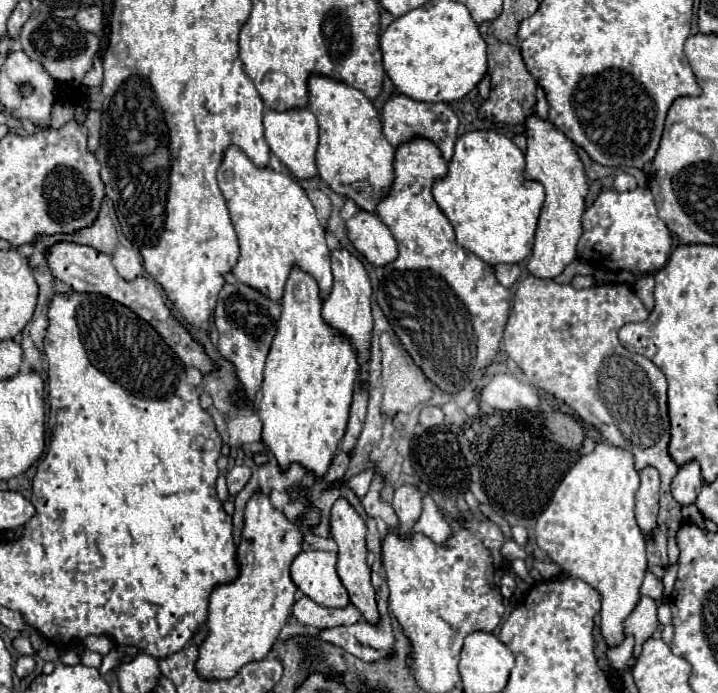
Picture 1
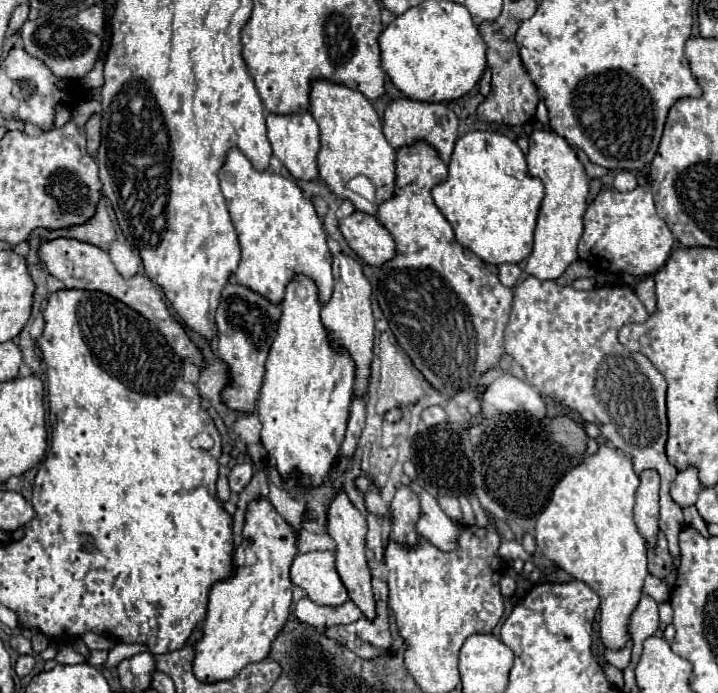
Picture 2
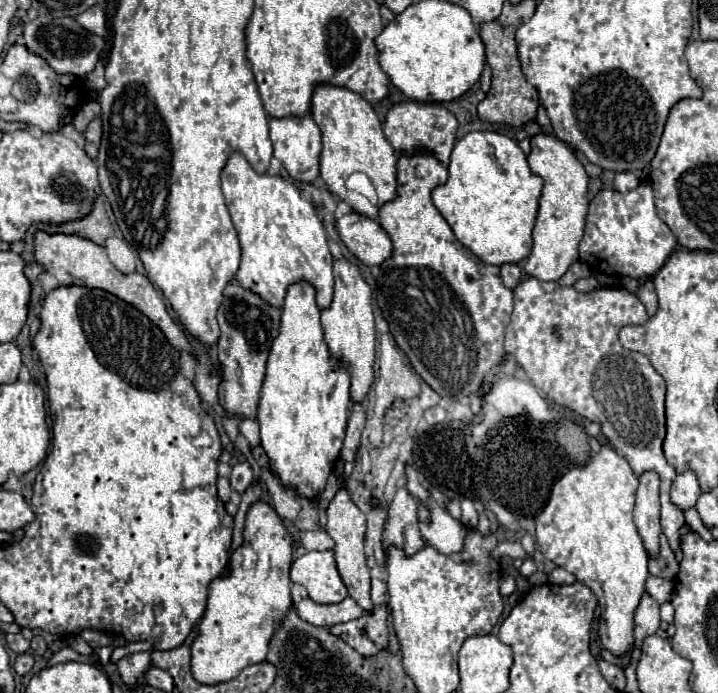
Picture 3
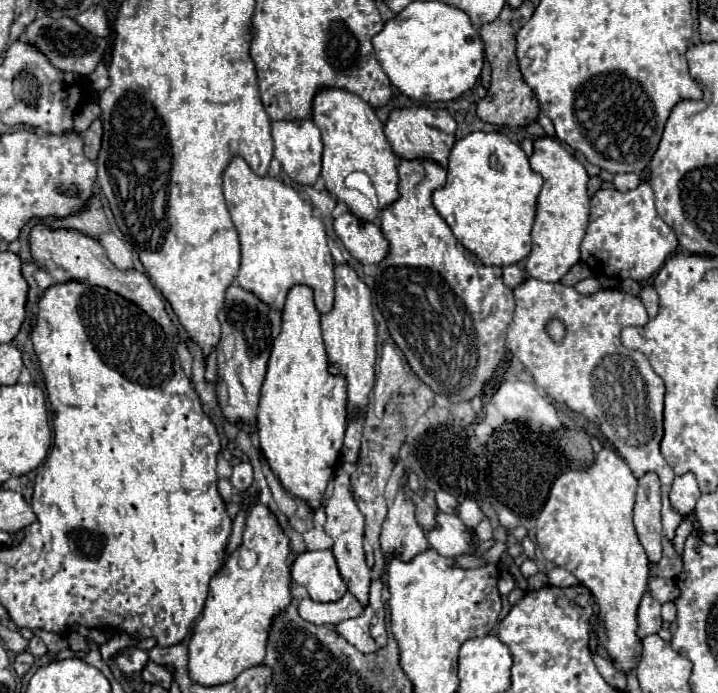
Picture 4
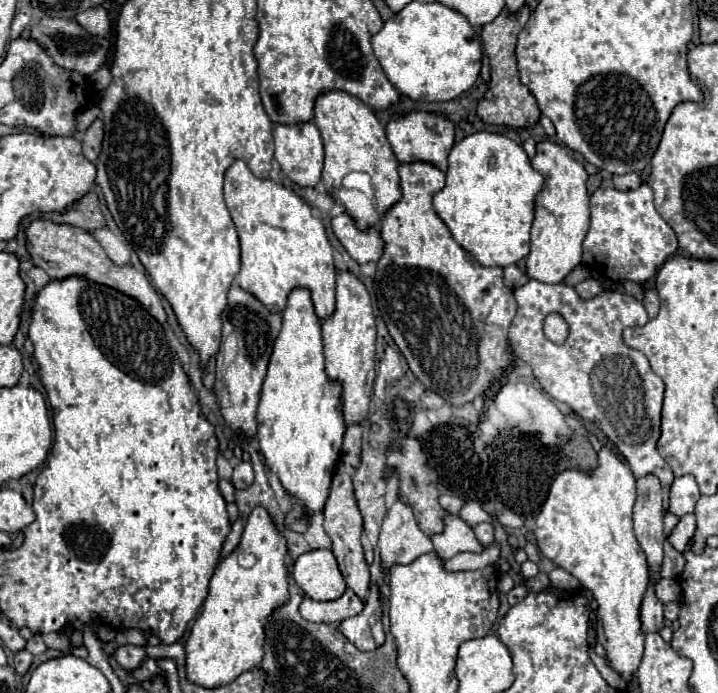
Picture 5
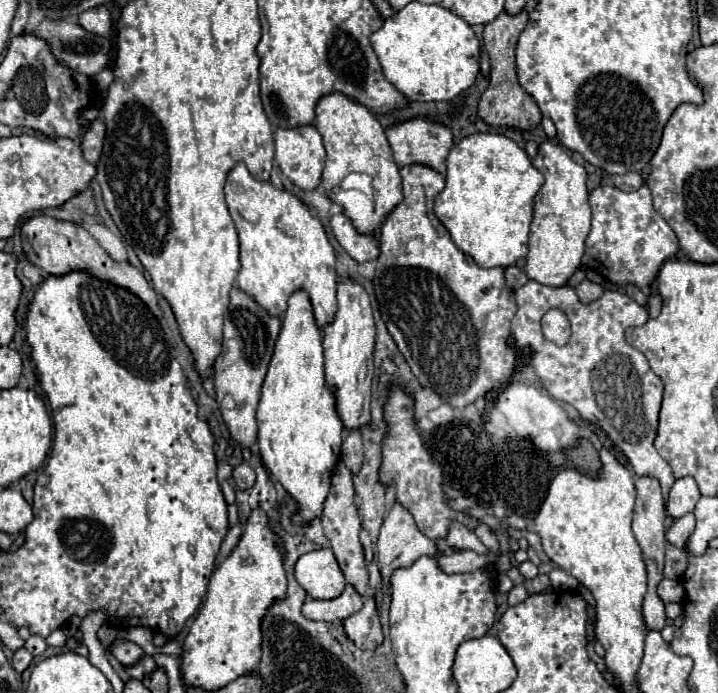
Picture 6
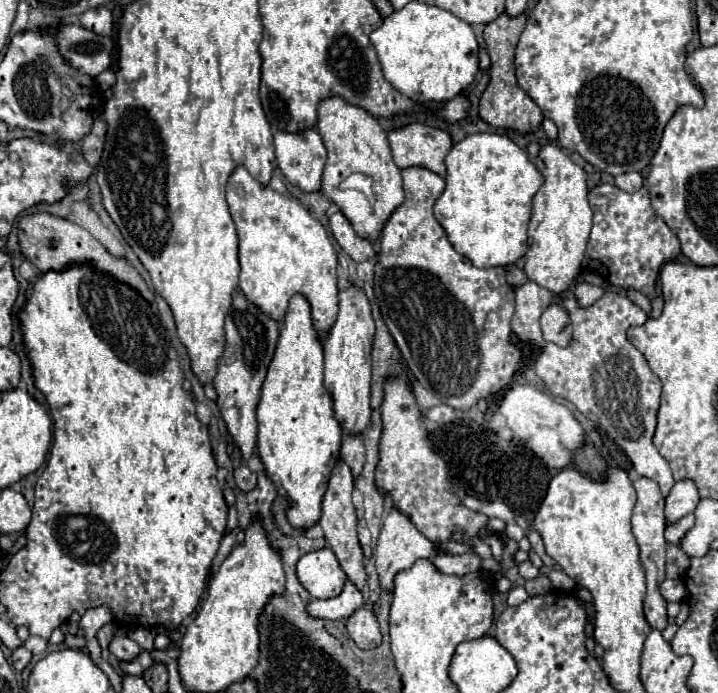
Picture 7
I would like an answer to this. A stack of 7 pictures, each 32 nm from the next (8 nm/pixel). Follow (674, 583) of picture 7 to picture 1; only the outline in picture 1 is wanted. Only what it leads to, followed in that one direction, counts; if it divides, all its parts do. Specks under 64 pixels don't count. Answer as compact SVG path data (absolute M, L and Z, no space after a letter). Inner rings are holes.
M646 572L646 578L644 578L644 584L642 584L640 592L644 596L654 598L654 600L664 600L664 584L662 584L660 578L652 576L652 572Z

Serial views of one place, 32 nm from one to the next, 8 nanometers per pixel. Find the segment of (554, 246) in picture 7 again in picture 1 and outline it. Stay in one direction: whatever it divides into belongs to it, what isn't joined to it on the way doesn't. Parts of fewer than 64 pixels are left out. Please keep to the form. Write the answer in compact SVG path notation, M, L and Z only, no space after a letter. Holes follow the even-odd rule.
M536 114L528 116L526 120L526 140L528 140L528 150L526 150L526 178L530 180L538 180L542 182L544 190L546 190L546 200L538 218L538 228L536 228L536 240L534 240L534 250L532 256L528 258L528 272L536 278L554 278L560 276L562 270L576 258L576 244L578 238L582 234L582 214L586 210L586 194L588 194L588 178L584 174L584 164L580 162L578 154L576 154L576 146L572 144L572 140L568 140L564 134L556 132L556 128L550 122L538 120Z

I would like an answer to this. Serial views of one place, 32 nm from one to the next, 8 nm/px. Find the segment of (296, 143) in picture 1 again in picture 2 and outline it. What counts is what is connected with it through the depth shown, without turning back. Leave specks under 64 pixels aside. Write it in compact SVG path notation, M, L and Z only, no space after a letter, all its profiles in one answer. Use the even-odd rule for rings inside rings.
M310 112L290 114L290 116L268 114L266 116L266 126L268 126L268 140L272 144L274 156L288 168L288 172L296 180L314 180L314 178L318 178L316 156L318 156L318 150L320 150L320 130L318 130L318 124L312 118L312 114Z

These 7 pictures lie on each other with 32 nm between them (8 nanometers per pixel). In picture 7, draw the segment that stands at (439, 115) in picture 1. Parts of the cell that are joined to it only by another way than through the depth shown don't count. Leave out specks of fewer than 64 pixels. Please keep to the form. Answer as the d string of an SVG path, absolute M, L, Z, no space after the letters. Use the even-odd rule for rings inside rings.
M416 122L388 132L388 142L398 168L422 166L442 178L446 176L444 158L452 148L448 132Z

